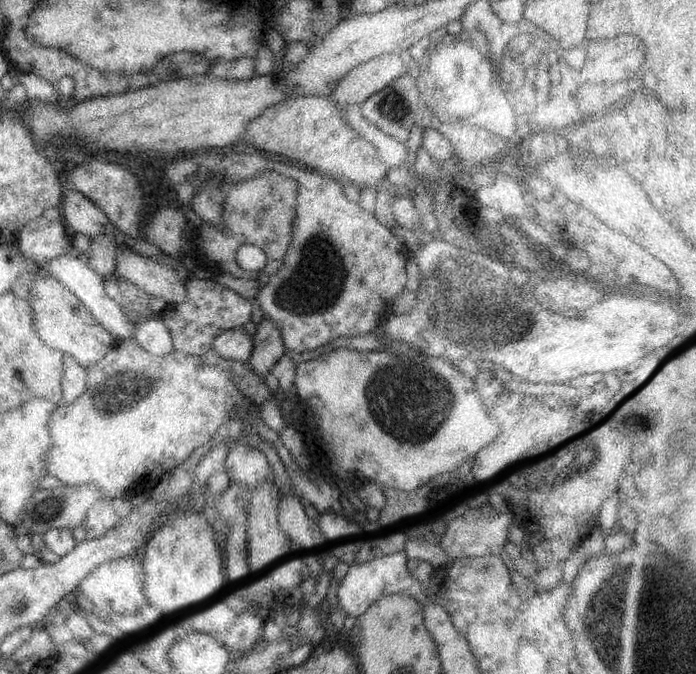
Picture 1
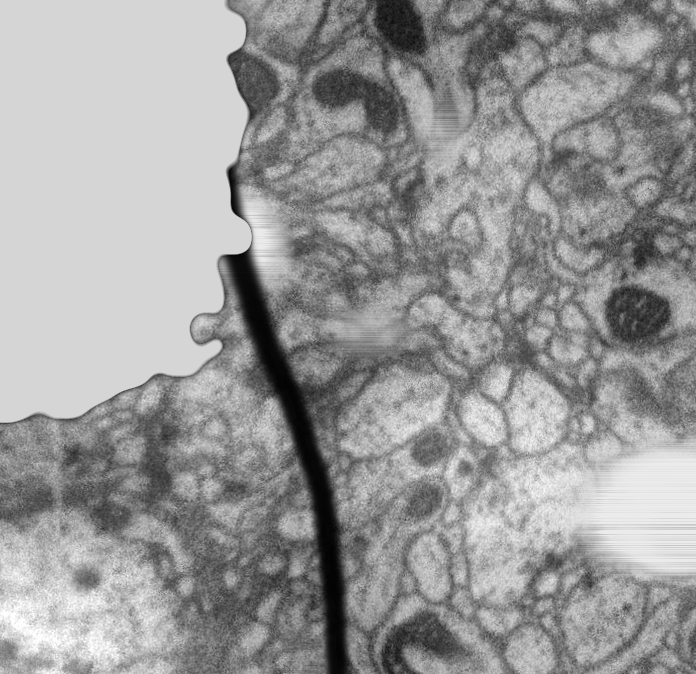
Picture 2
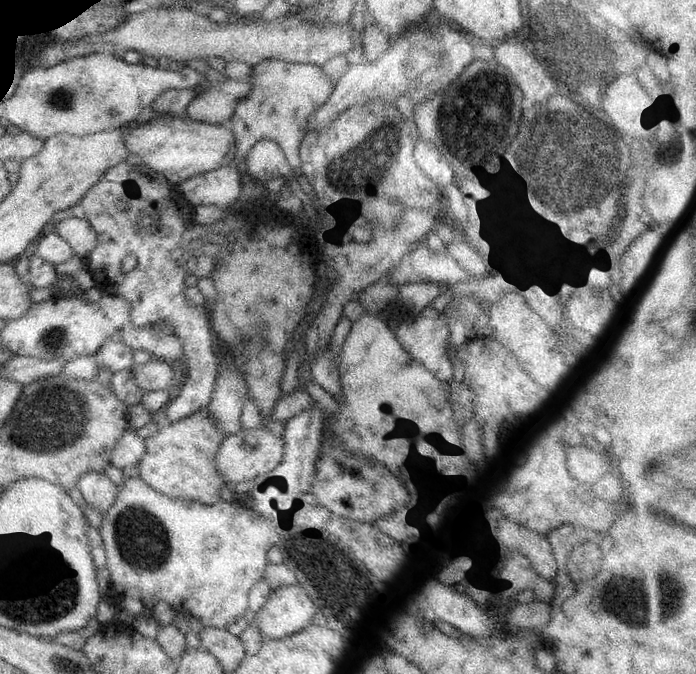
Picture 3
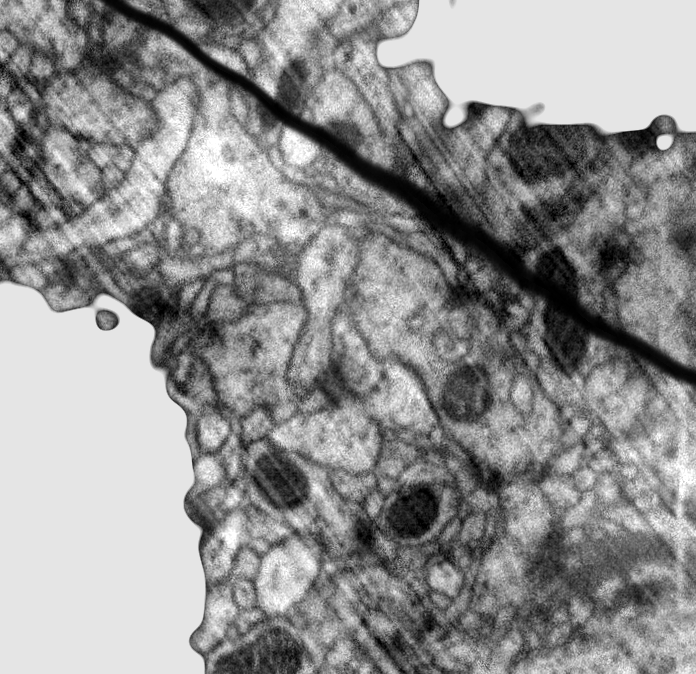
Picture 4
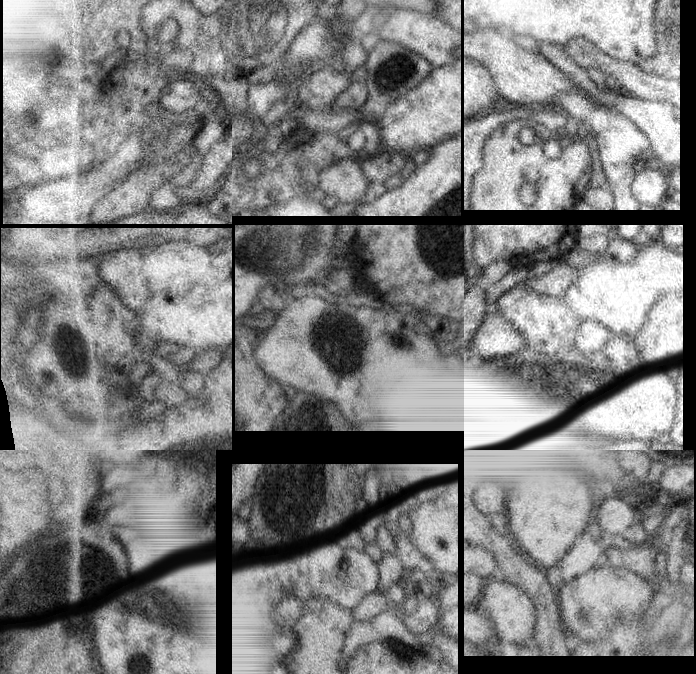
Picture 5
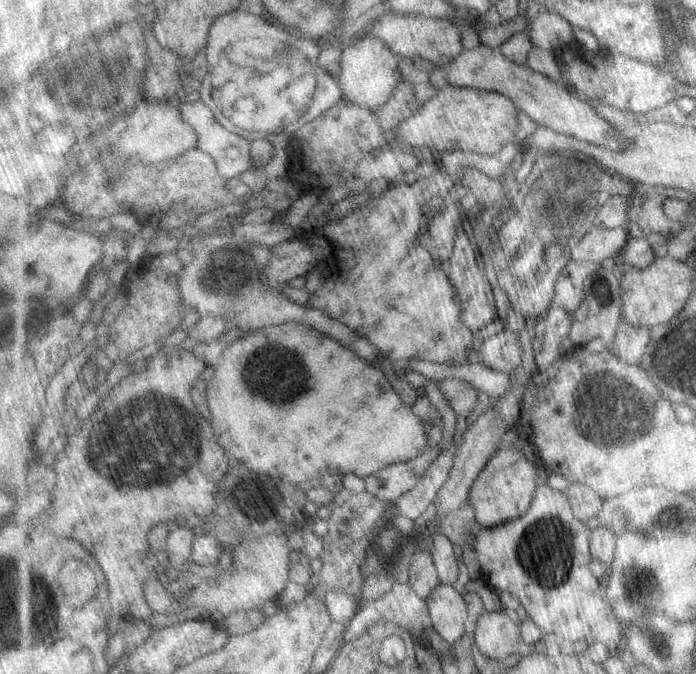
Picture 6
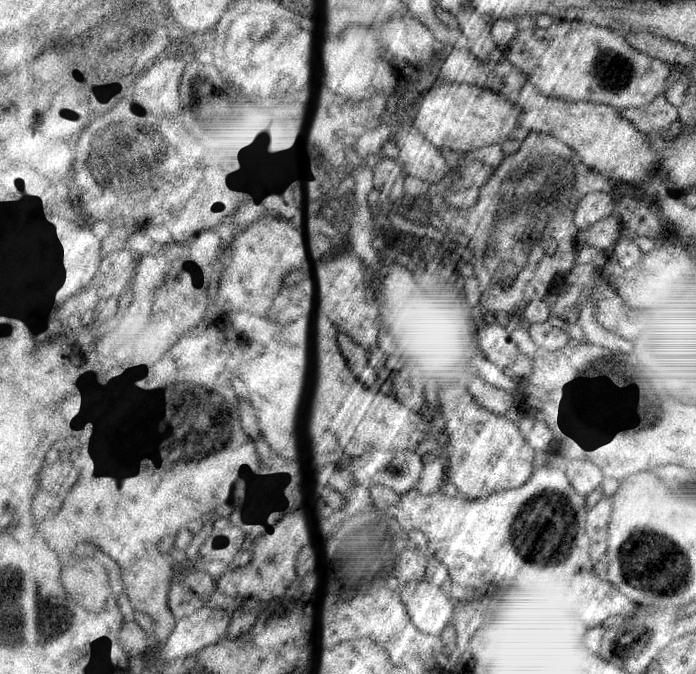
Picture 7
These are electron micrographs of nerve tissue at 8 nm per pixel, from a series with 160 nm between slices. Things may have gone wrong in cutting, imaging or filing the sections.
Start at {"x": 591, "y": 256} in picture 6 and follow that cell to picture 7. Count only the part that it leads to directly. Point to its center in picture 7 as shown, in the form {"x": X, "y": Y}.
{"x": 609, "y": 233}

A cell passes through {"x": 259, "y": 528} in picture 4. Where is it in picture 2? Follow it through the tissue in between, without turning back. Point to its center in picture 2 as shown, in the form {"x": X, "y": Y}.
{"x": 368, "y": 598}

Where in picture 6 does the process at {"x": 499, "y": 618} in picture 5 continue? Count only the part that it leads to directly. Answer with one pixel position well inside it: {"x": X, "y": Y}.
{"x": 448, "y": 611}

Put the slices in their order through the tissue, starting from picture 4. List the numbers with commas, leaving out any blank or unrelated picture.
4, 2, 3, 7, 6, 1, 5

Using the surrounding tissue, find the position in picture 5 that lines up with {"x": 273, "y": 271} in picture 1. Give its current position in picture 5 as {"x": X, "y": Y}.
{"x": 485, "y": 252}

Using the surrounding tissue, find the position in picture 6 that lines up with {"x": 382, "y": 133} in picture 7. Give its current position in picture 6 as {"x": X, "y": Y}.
{"x": 418, "y": 146}

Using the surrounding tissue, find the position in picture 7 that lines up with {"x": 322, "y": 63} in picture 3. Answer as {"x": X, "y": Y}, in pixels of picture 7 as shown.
{"x": 346, "y": 40}

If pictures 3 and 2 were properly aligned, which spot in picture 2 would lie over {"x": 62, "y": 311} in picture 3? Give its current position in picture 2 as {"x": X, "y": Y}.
{"x": 634, "y": 275}

